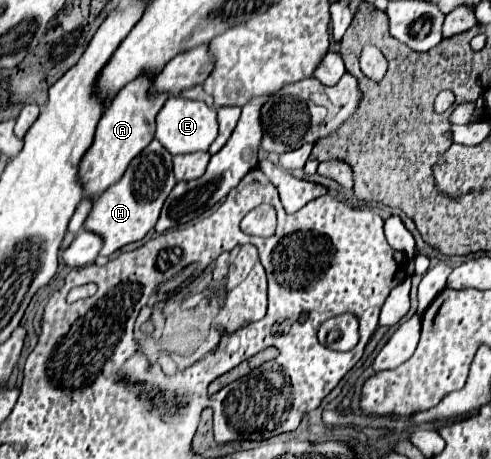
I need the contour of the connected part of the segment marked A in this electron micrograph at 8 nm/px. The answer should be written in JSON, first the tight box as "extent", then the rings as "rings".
{"extent":[78,77,168,201],"rings":[[[138,77],[138,81],[132,81],[130,85],[122,87],[120,93],[112,99],[112,103],[104,109],[98,125],[96,125],[96,135],[94,143],[86,151],[86,155],[80,161],[78,167],[78,181],[84,189],[84,197],[94,201],[100,197],[108,187],[118,183],[122,179],[122,173],[130,165],[130,161],[154,139],[156,131],[156,115],[162,109],[164,101],[168,95],[156,95],[150,97],[150,79],[148,77]]]}

